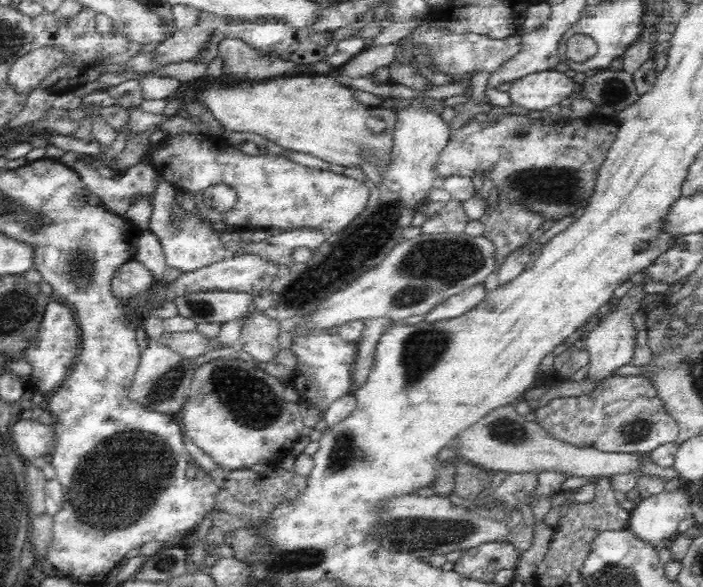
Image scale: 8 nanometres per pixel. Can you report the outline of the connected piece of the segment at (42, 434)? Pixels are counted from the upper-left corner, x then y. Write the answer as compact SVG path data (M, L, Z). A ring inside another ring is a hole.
M18 420L10 426L10 433L17 454L27 463L39 456L47 457L56 443L53 428L38 420Z

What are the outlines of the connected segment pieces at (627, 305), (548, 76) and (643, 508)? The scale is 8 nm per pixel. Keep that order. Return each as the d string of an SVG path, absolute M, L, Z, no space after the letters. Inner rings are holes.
M645 281L636 282L616 300L616 307L613 312L608 312L598 323L594 330L590 330L585 334L586 349L589 355L589 376L594 380L602 380L608 377L613 370L618 369L622 365L629 363L633 354L634 336L636 336L636 328L632 316L641 308L641 302L646 296L644 290Z
M554 69L532 72L511 81L510 104L526 110L546 110L568 97L574 85L572 78Z
M684 484L676 493L663 492L644 498L629 512L626 527L640 541L656 547L660 542L670 542L678 532L678 524L687 513Z

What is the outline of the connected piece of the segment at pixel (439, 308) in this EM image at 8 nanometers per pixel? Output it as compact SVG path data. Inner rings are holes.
M483 285L475 286L473 289L443 300L440 304L434 306L434 308L430 308L423 316L430 322L458 316L458 314L470 310L476 302L480 302L484 298L485 293Z

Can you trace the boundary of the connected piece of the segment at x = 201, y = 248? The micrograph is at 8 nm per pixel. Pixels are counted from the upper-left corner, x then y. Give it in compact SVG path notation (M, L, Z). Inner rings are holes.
M162 179L158 192L153 196L153 211L148 224L144 227L145 232L154 233L156 239L160 241L167 264L191 271L211 265L226 257L221 233L210 226L210 220L206 222L204 217L200 218L198 214L177 204L174 194L169 182Z

